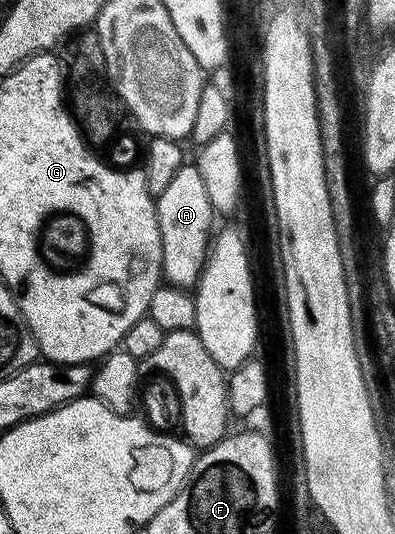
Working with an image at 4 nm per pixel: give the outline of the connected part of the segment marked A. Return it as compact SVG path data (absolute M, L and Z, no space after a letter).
M195 164L181 165L178 175L170 179L170 185L166 187L166 191L159 193L155 202L156 223L162 249L160 268L163 280L177 289L191 290L199 282L200 272L208 259L210 238L214 233L214 210Z

